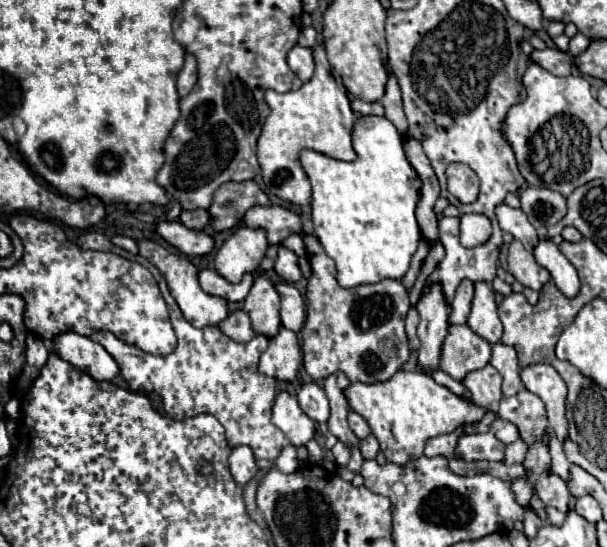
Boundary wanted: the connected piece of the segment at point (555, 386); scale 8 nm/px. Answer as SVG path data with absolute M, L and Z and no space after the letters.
M538 363L524 367L520 371L520 379L528 391L536 393L548 411L548 427L556 433L558 441L564 443L568 435L568 419L566 419L566 383L554 371L552 365Z

